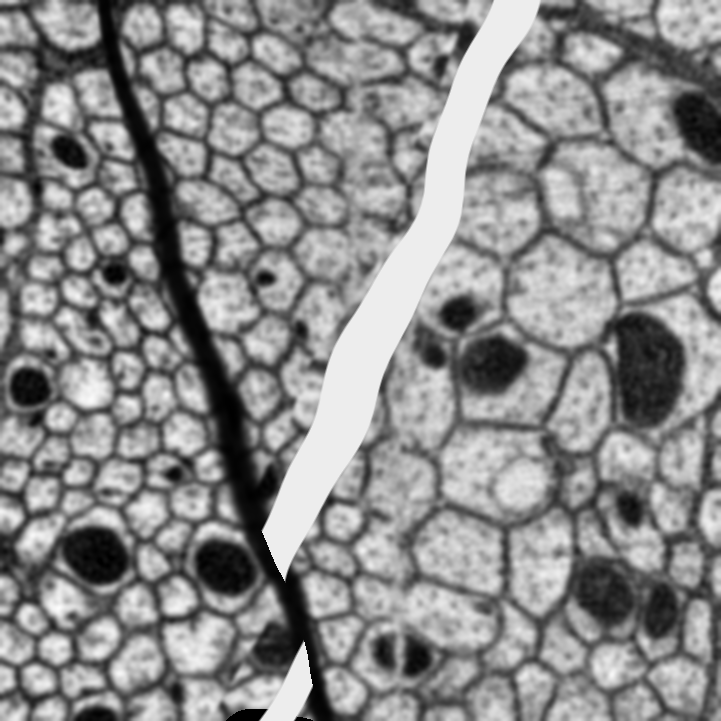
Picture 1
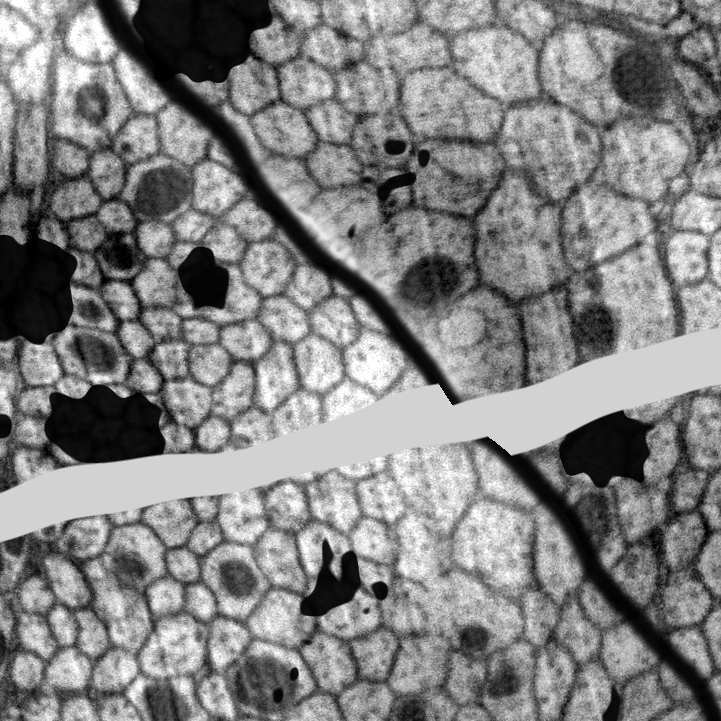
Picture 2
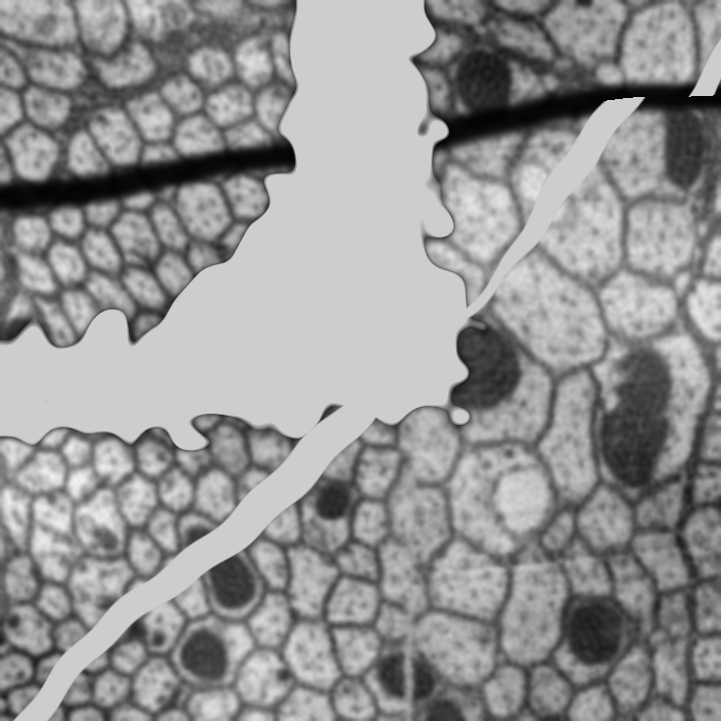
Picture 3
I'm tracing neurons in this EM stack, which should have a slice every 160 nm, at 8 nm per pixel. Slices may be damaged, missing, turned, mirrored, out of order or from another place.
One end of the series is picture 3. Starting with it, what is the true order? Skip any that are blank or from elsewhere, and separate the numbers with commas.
3, 1, 2

